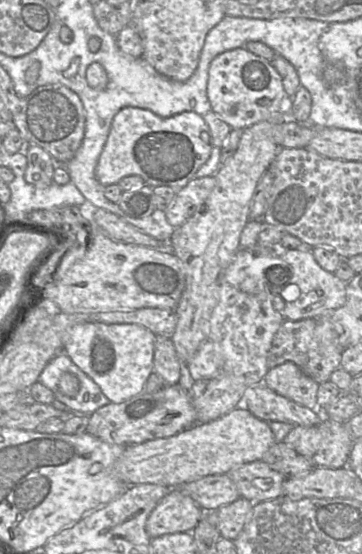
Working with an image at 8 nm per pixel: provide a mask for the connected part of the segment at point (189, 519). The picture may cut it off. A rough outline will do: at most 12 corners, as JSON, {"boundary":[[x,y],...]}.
{"boundary":[[171,488],[148,516],[151,538],[192,532],[204,513]]}

